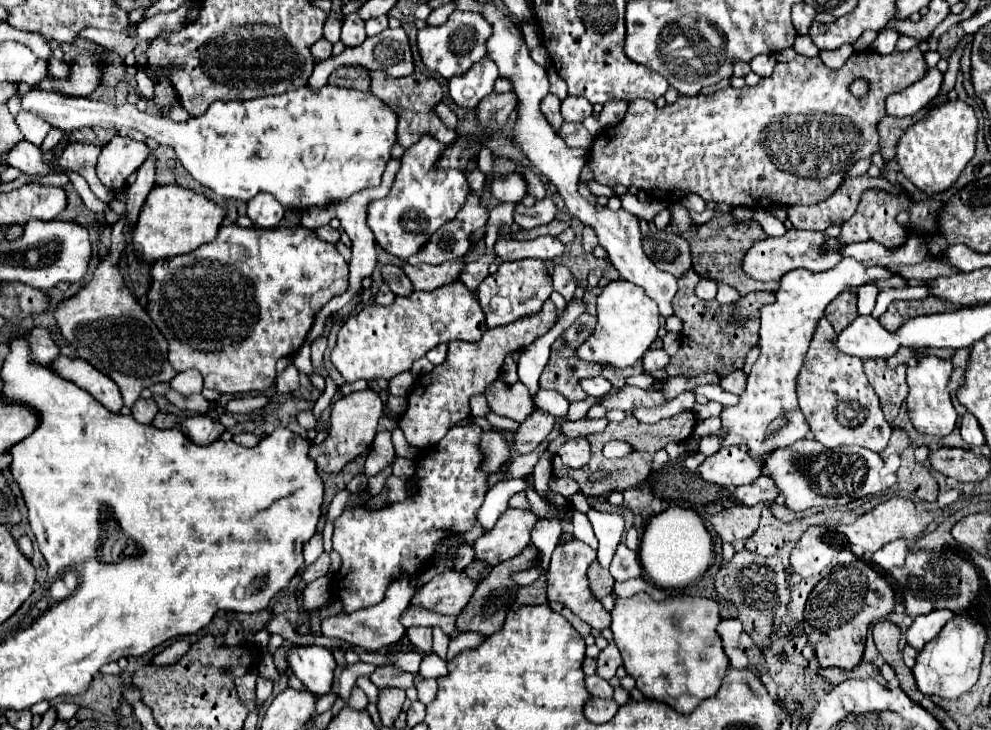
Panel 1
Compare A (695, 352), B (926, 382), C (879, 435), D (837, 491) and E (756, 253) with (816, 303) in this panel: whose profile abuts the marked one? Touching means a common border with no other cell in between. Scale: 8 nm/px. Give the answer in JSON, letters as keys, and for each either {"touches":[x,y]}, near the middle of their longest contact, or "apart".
{"A":{"touches":[760,319]},"B":"apart","C":{"touches":[799,372]},"D":{"touches":[783,447]},"E":{"touches":[809,270]}}

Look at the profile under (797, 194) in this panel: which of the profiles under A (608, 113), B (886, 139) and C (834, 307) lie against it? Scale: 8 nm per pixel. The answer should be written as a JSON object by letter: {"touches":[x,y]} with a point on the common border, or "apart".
{"A":{"touches":[619,120]},"B":{"touches":[877,132]},"C":"apart"}

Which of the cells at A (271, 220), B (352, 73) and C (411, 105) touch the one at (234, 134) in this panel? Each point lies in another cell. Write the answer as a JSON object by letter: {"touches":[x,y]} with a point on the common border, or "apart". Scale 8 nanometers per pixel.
{"A":{"touches":[271,195]},"B":{"touches":[347,87]},"C":{"touches":[391,109]}}

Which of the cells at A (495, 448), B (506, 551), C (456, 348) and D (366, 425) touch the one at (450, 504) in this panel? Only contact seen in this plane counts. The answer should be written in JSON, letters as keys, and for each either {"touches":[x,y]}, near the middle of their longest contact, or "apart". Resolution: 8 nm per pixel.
{"A":{"touches":[480,455]},"B":{"touches":[478,537]},"C":{"touches":[446,433]},"D":"apart"}

